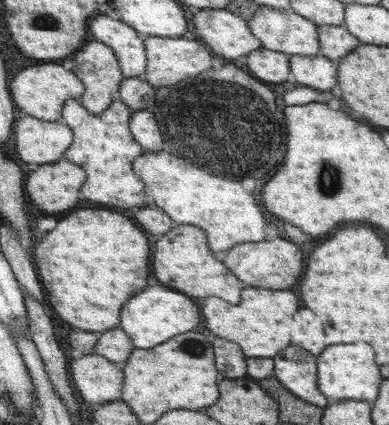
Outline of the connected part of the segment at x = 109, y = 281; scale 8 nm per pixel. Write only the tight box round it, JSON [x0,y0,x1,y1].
[31,208,151,333]

